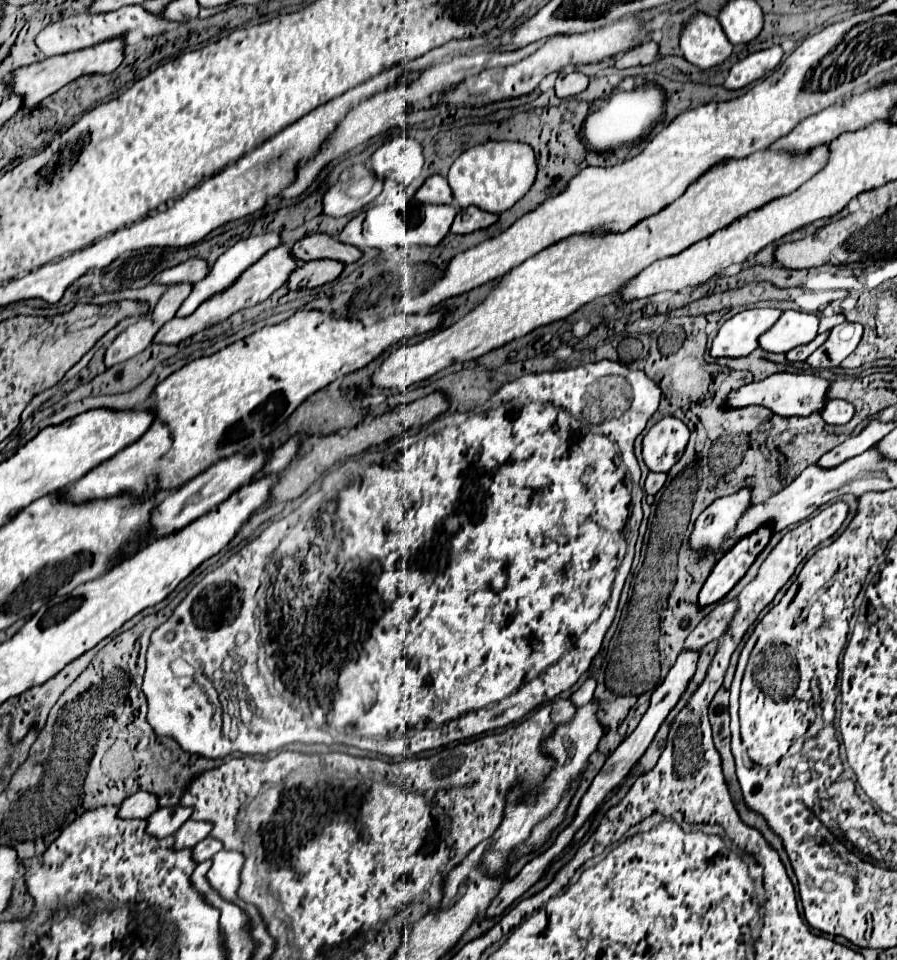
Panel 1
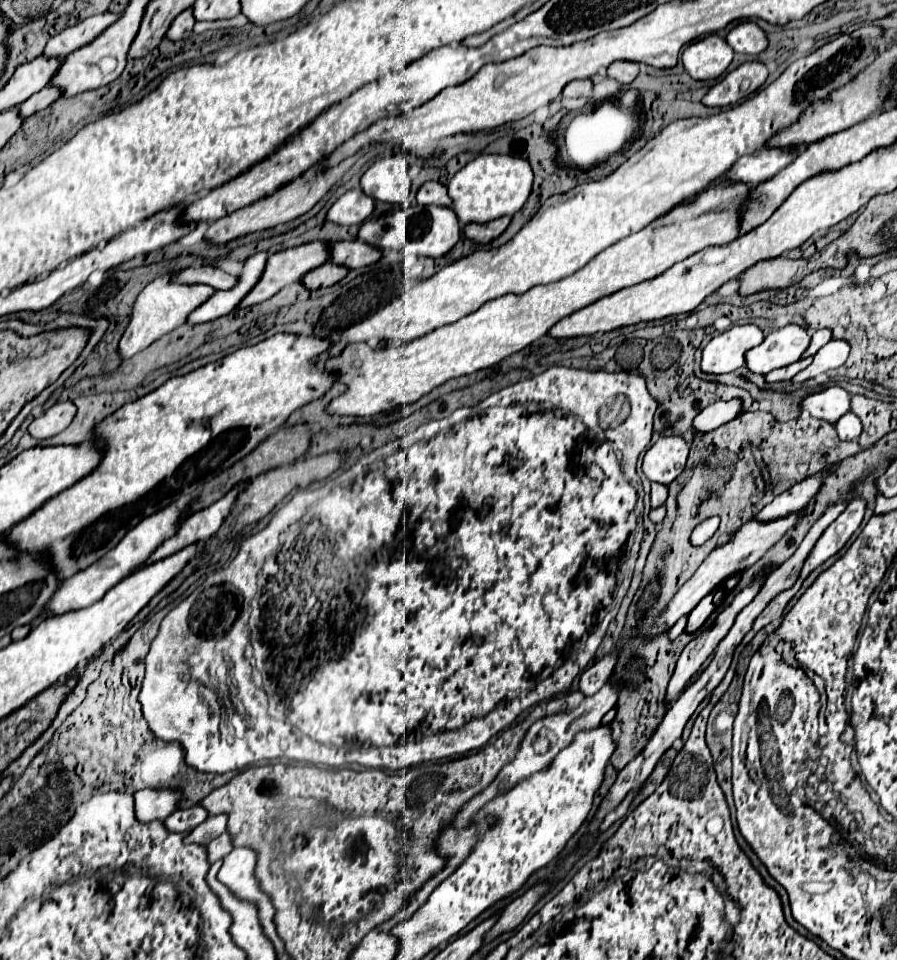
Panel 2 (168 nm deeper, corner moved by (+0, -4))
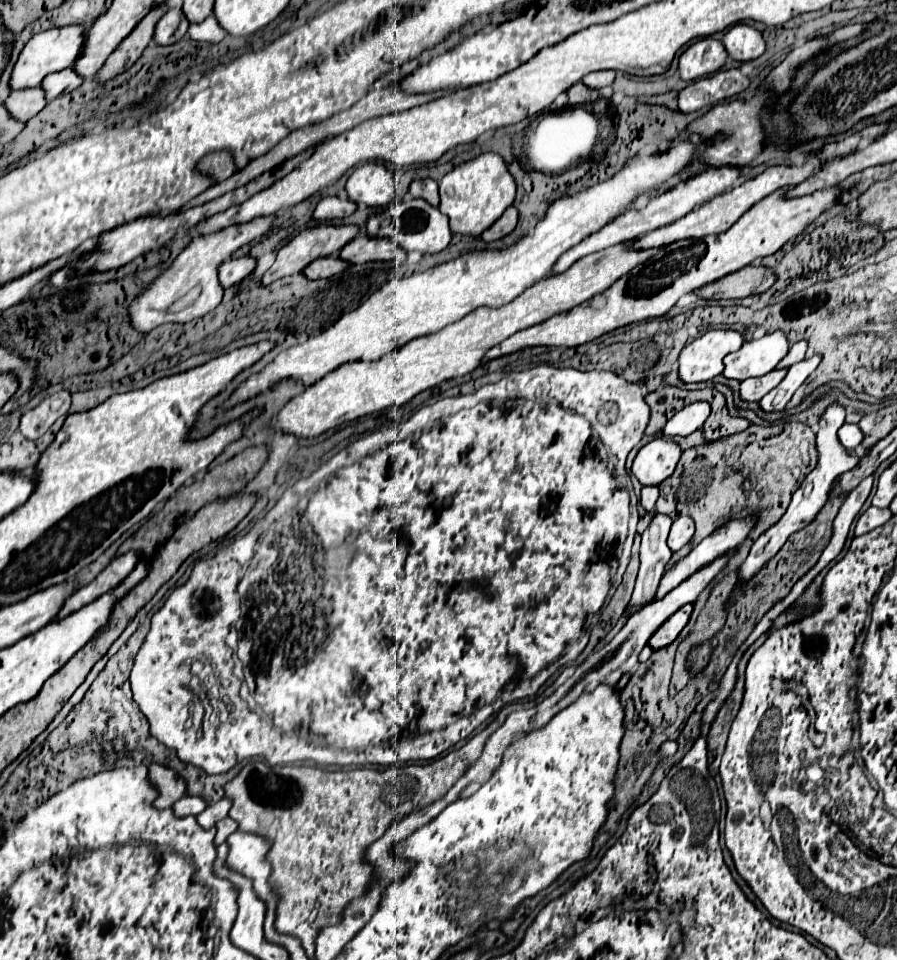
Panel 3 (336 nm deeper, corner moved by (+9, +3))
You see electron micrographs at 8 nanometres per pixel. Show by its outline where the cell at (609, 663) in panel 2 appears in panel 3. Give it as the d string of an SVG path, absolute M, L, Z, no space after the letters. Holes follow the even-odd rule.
M656 513L654 519L650 521L648 529L642 533L640 573L638 573L634 593L632 593L632 599L626 607L626 611L654 599L654 593L658 591L660 579L664 575L664 567L672 557L672 551L666 543L668 533L670 533L670 525L672 525L670 517Z

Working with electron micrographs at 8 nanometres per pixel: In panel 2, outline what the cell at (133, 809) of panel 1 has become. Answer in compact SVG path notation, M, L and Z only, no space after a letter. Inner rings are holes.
M139 790L135 792L135 814L137 820L151 822L151 820L165 820L171 816L181 802L181 790Z

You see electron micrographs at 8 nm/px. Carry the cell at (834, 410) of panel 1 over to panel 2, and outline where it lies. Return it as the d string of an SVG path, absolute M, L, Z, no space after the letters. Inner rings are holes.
M849 412L847 416L841 416L839 424L835 424L835 428L837 428L837 434L841 440L855 440L861 436L861 430L863 430L861 420L853 412Z

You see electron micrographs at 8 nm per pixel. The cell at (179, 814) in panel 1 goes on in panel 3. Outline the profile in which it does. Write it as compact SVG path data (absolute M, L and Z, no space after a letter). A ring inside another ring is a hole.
M184 795L180 801L176 801L172 805L172 811L176 817L186 817L186 815L198 815L206 809L206 803L204 799L200 797L190 797L190 795Z

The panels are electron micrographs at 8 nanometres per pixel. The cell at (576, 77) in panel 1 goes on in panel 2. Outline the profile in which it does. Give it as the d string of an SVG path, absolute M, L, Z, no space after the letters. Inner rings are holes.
M573 80L571 84L567 84L567 88L561 94L563 98L593 98L593 84L591 80Z

